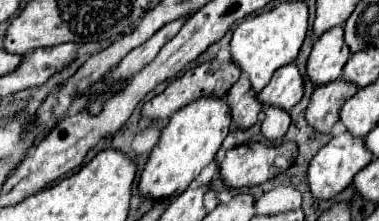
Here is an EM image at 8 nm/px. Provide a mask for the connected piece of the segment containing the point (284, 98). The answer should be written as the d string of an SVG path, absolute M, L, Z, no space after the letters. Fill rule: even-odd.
M287 64L275 72L271 82L257 94L257 100L263 106L279 106L289 110L295 106L303 96L303 78L295 64Z

